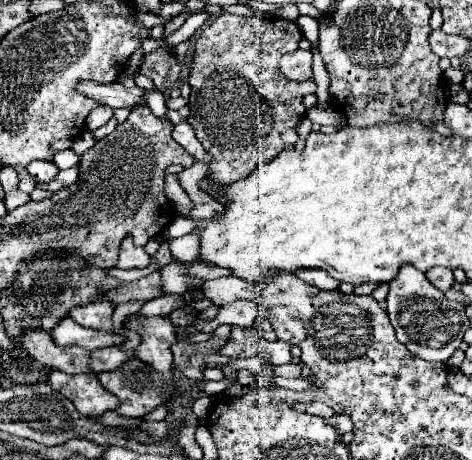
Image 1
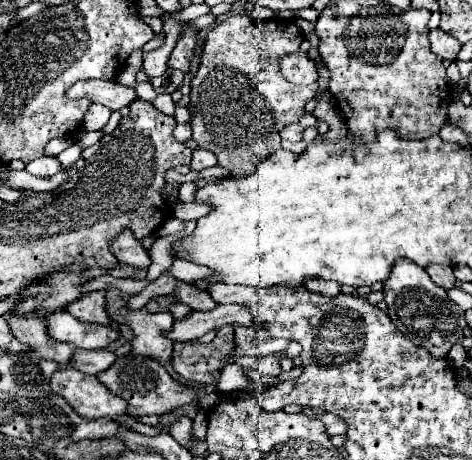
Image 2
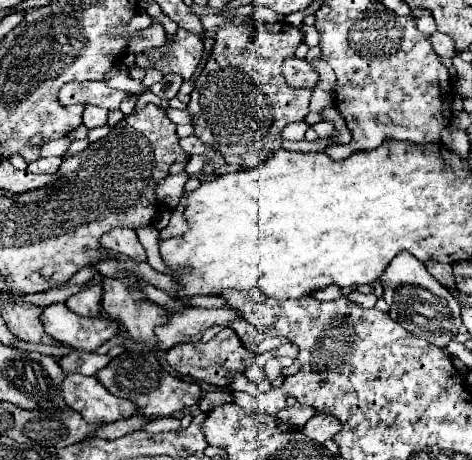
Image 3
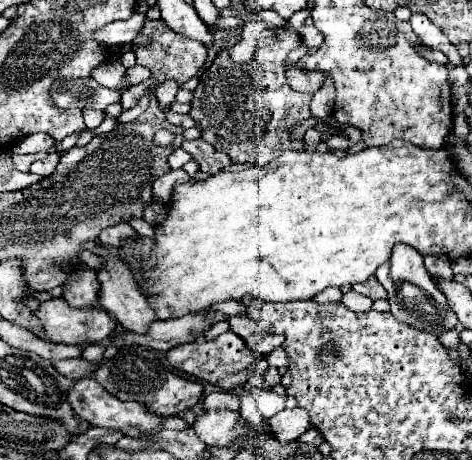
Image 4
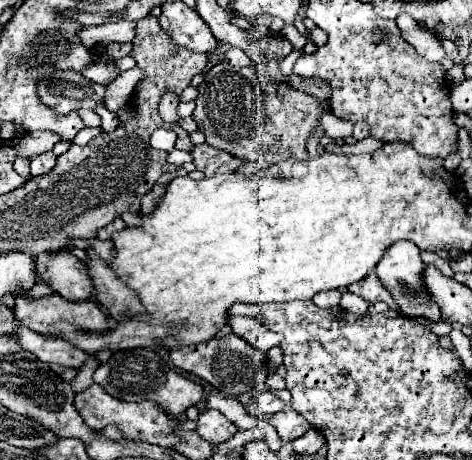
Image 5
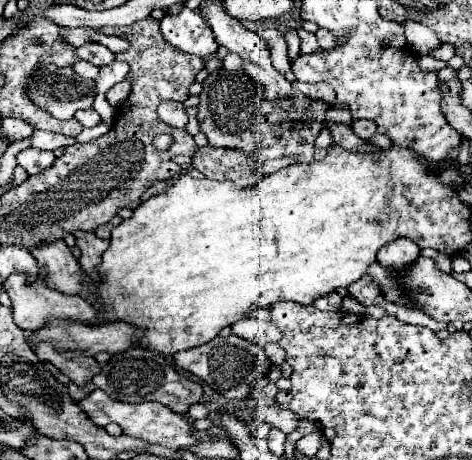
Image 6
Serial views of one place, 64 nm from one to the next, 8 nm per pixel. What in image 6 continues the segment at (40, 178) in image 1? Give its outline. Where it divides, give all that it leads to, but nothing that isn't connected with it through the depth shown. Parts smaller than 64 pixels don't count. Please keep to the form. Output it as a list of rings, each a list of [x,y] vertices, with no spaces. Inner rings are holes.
[[[26,148],[18,154],[18,164],[28,172],[28,174],[40,174],[42,170],[50,168],[56,160],[54,152],[46,152],[46,150],[36,150],[36,148]]]

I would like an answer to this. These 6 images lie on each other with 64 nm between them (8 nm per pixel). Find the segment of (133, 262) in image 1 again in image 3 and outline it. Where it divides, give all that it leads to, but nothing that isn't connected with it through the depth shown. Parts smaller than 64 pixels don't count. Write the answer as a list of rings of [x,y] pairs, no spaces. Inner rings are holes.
[[[114,228],[102,236],[102,246],[114,254],[122,254],[134,262],[146,262],[146,252],[132,228]]]

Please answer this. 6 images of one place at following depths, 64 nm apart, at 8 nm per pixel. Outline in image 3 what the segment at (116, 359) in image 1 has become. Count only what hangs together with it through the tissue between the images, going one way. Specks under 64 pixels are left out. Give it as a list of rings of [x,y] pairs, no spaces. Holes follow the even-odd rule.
[[[72,350],[68,356],[58,360],[64,372],[80,372],[94,376],[98,370],[106,368],[110,362],[108,354],[96,354],[96,352],[84,352],[84,350]]]

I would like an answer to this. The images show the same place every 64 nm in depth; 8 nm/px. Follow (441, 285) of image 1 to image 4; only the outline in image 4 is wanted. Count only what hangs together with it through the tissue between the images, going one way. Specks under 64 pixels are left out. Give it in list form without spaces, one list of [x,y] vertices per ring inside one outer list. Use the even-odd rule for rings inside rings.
[[[426,256],[424,258],[426,262],[426,270],[436,276],[436,278],[444,278],[444,280],[452,280],[452,266],[450,262],[444,262],[444,260],[438,260],[438,258],[432,258],[432,256]]]

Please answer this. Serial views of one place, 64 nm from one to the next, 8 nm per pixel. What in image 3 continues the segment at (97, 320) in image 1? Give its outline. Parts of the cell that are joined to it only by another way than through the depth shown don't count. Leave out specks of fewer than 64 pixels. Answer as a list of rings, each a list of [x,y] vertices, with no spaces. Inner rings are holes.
[[[90,286],[86,290],[82,290],[80,294],[74,294],[66,300],[66,306],[80,314],[80,316],[88,316],[88,318],[96,318],[102,316],[102,308],[100,308],[100,300],[102,300],[102,288],[100,286]]]

